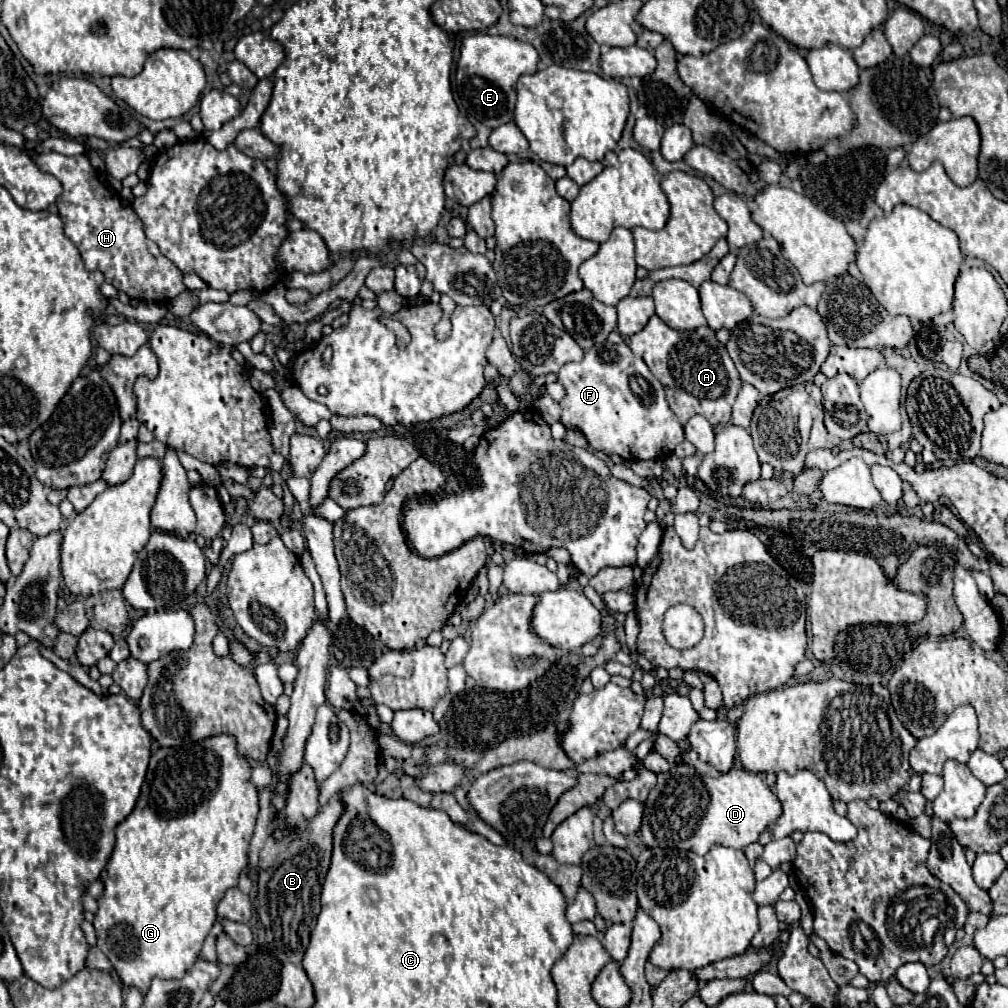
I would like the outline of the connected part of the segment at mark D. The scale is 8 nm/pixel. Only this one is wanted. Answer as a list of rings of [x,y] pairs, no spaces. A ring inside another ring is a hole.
[[[679,764],[665,774],[657,774],[657,784],[649,792],[645,800],[643,824],[641,824],[641,844],[647,848],[681,848],[691,850],[699,856],[707,854],[715,844],[729,846],[729,848],[745,848],[757,842],[759,834],[773,824],[781,816],[781,802],[777,796],[767,788],[759,774],[751,774],[743,768],[731,768],[729,772],[721,774],[719,778],[711,778],[699,774],[693,766]]]

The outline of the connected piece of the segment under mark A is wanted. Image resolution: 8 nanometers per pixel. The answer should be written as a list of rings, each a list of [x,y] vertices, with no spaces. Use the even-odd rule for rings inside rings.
[[[651,316],[641,332],[629,336],[629,348],[635,356],[645,356],[645,364],[663,384],[669,406],[681,424],[685,424],[691,414],[705,416],[713,426],[731,420],[731,408],[741,390],[741,378],[725,346],[715,338],[715,332],[709,326],[691,332],[677,332],[659,316]]]

